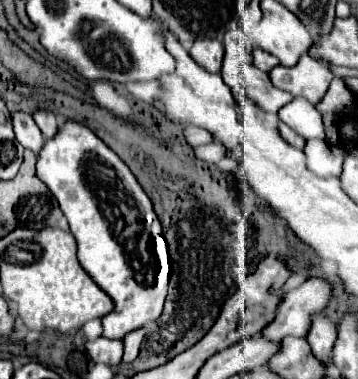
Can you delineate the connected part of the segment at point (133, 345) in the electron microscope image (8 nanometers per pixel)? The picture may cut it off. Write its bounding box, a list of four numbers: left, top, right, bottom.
[122,328,146,362]

